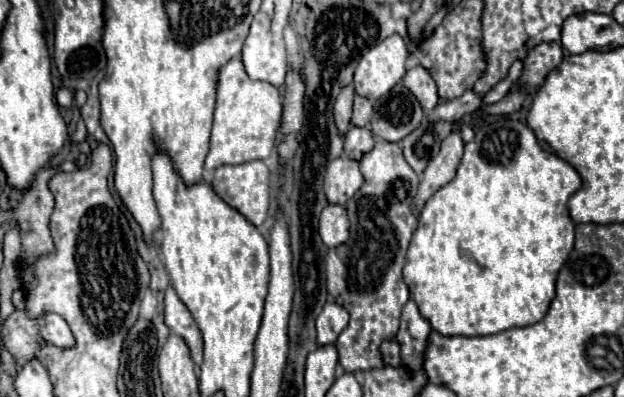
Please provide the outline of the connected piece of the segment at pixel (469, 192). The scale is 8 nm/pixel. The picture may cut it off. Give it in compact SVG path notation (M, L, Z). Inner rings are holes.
M492 117L490 121L486 121L478 131L474 141L466 143L464 147L464 155L460 159L456 177L444 185L422 209L420 213L420 223L412 235L408 253L406 253L406 265L404 265L404 281L410 289L412 299L416 301L422 317L430 323L430 327L434 331L438 331L440 335L464 335L464 337L476 337L476 335L494 335L512 327L524 327L524 325L532 325L544 319L554 293L556 293L556 277L558 271L562 269L564 261L568 259L572 247L574 247L574 223L570 219L568 213L568 197L580 189L580 175L576 173L576 169L572 169L572 165L568 165L564 159L556 157L550 151L544 151L538 141L536 135L532 133L532 129L528 129L526 123L522 121L514 121L510 117Z

